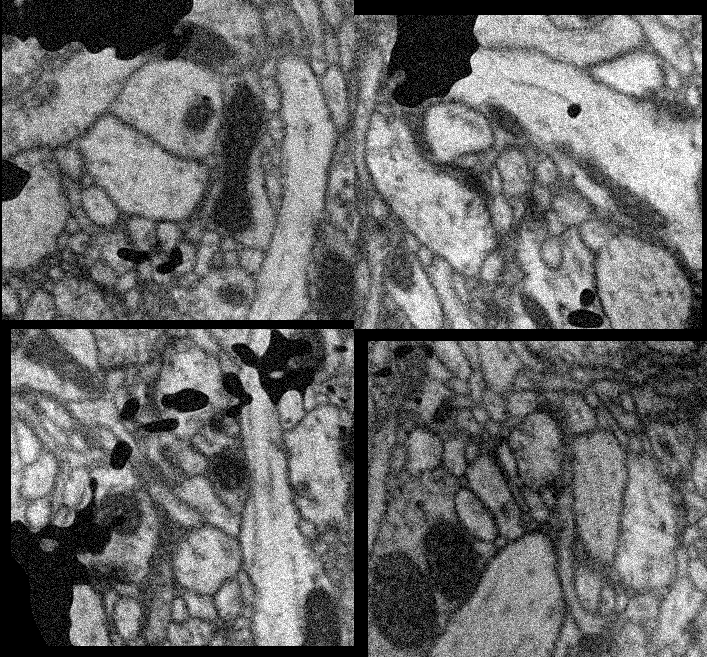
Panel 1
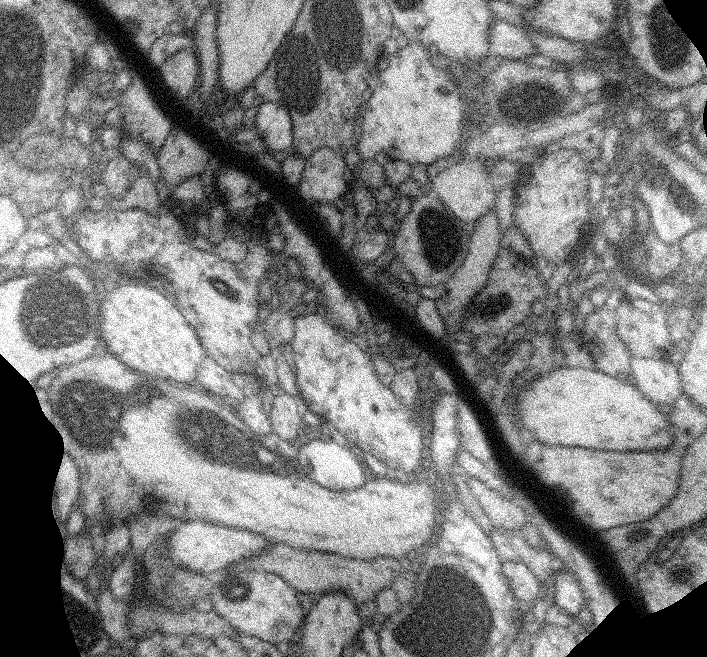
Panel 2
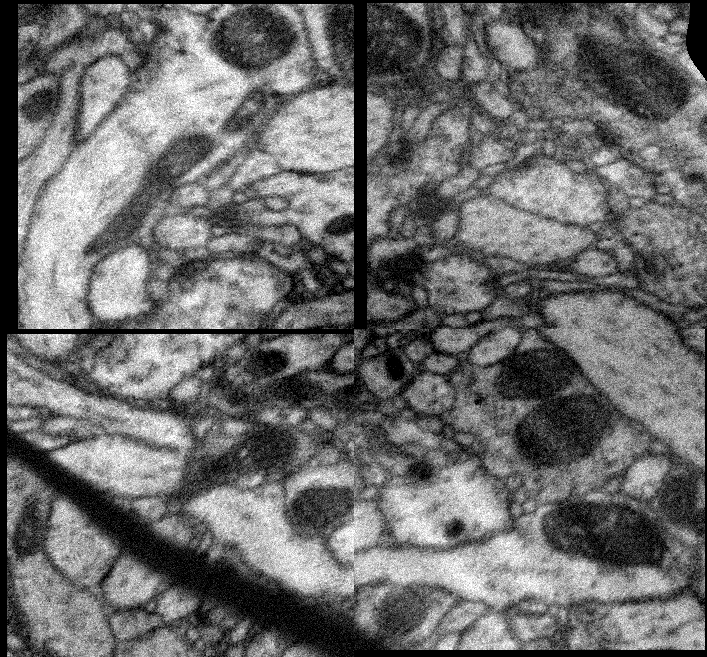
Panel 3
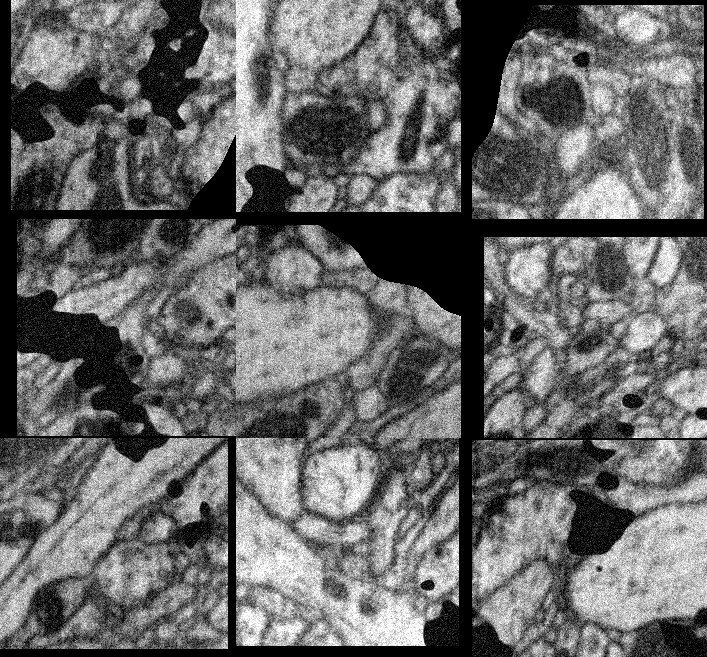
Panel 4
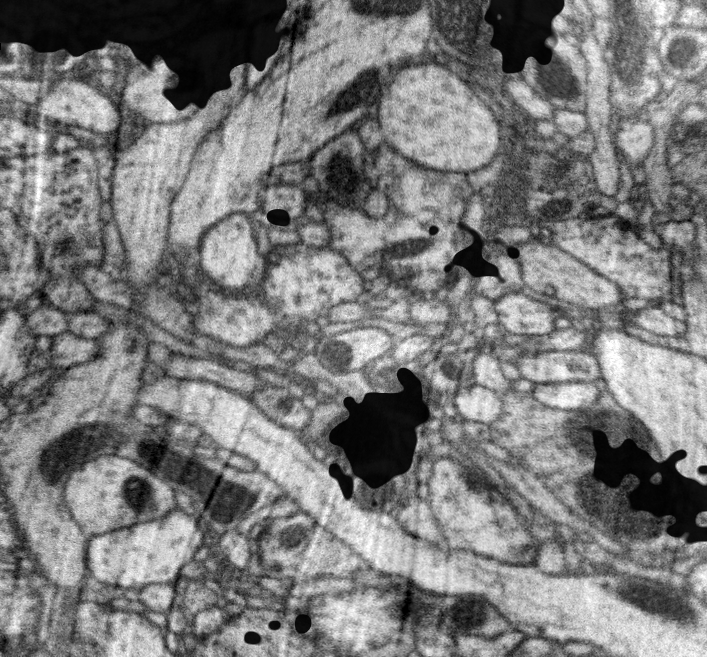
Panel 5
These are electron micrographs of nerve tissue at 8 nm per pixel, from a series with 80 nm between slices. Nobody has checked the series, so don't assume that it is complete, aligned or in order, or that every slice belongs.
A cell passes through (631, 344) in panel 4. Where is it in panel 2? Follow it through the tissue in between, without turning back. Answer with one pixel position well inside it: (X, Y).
(324, 178)

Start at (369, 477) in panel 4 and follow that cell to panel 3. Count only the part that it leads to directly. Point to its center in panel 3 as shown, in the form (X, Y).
(117, 295)

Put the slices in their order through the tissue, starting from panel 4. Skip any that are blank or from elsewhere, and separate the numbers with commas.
4, 5, 1, 3, 2

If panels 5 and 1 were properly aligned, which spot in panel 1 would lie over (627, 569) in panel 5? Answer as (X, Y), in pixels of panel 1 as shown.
(340, 601)

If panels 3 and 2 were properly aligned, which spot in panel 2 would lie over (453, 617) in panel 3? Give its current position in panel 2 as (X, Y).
(526, 59)

